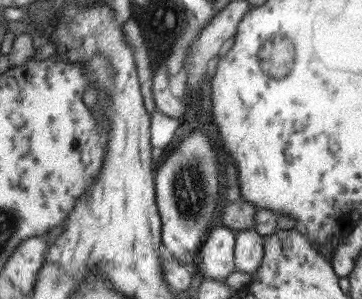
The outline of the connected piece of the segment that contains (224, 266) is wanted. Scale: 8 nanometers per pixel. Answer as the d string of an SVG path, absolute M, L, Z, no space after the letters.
M214 226L204 238L204 244L202 244L200 252L198 252L198 264L194 270L201 273L203 278L226 279L227 276L237 270L236 263L234 263L234 246L235 235L230 229L224 226Z

